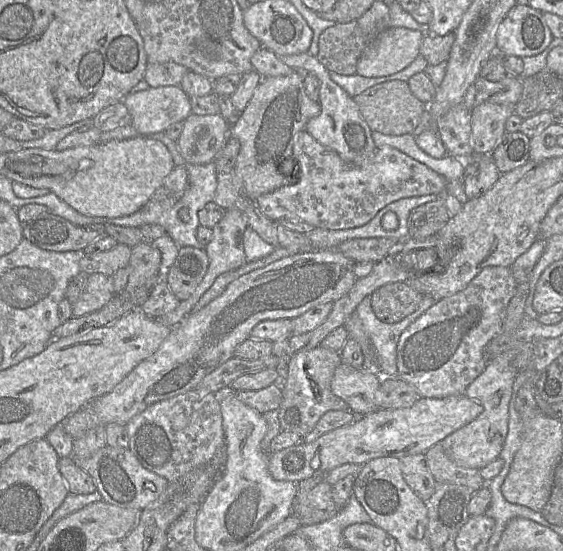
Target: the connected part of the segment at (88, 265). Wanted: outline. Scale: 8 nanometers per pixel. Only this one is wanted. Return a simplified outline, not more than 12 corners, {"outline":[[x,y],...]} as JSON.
{"outline":[[131,248],[84,253],[80,273],[113,276],[129,265]]}

